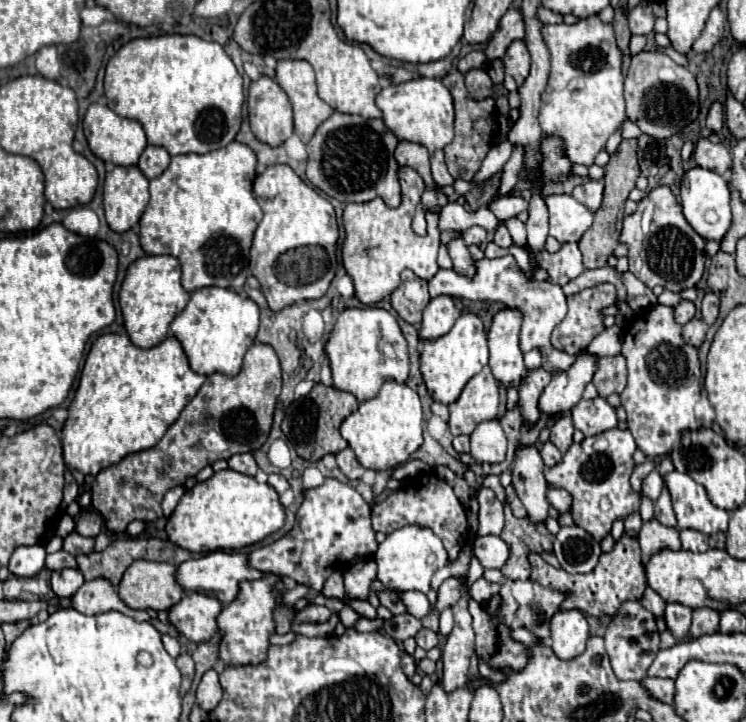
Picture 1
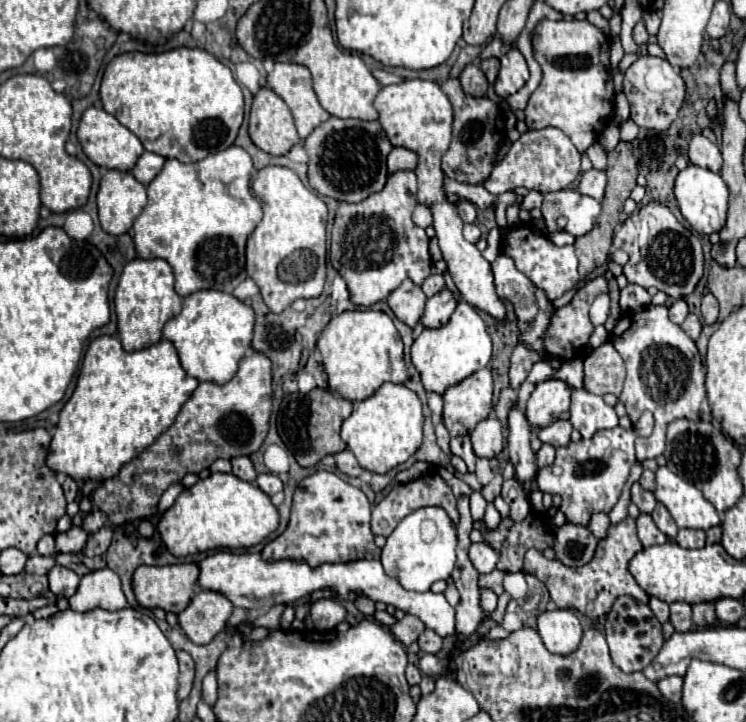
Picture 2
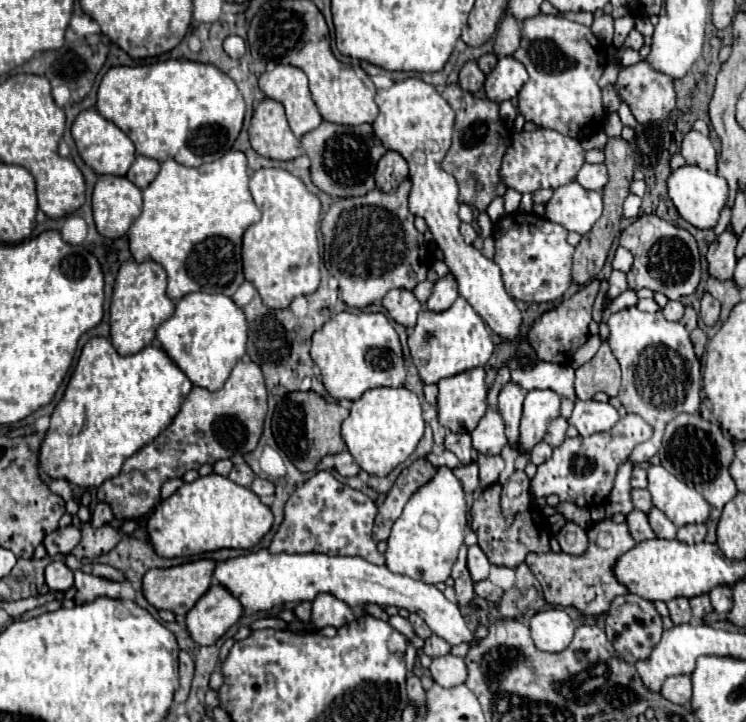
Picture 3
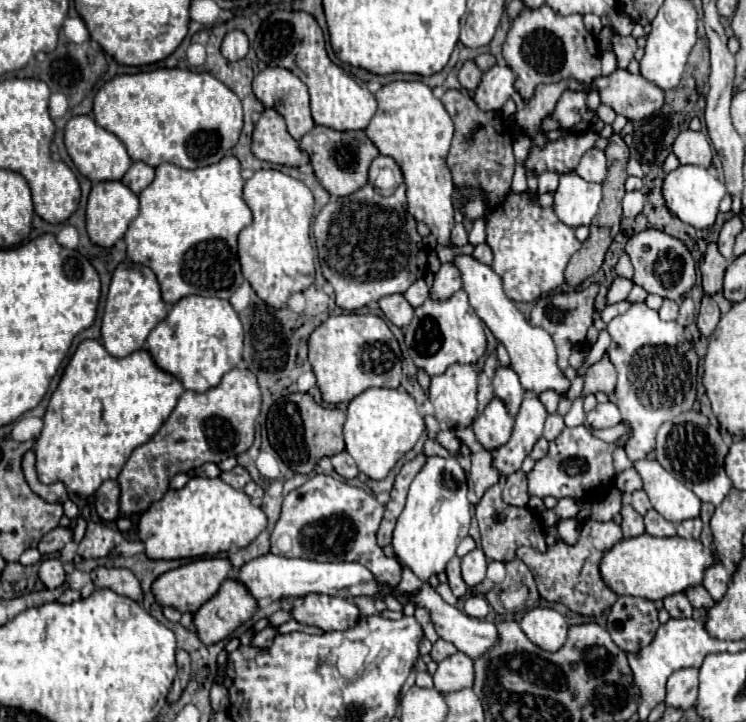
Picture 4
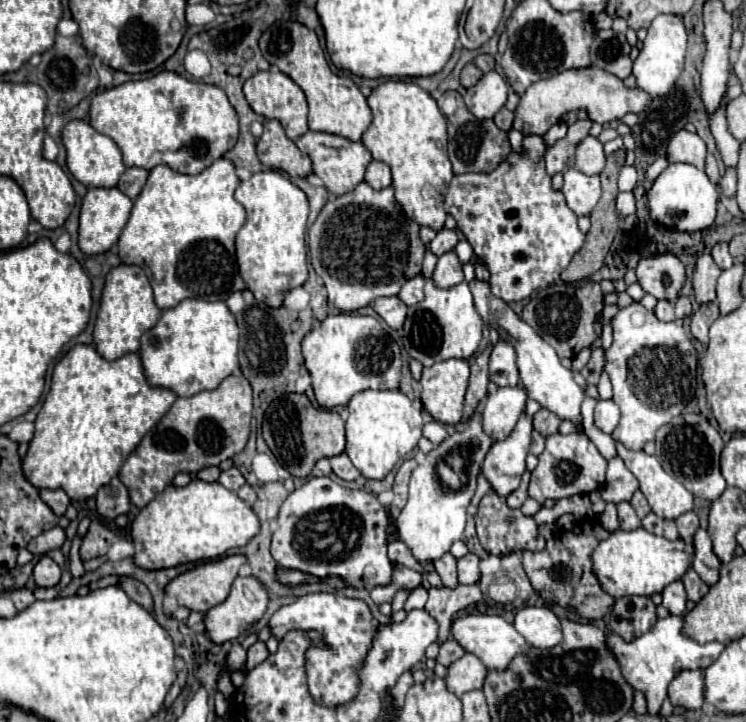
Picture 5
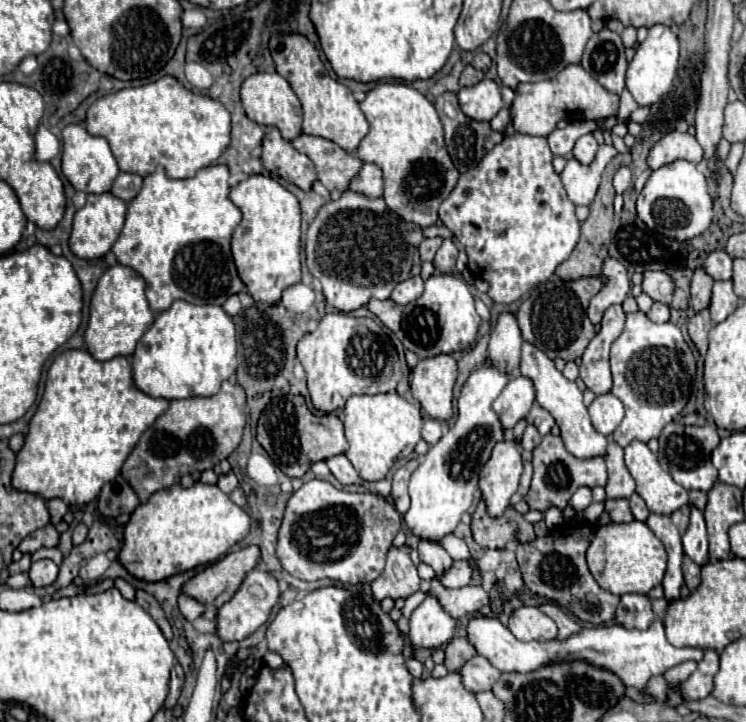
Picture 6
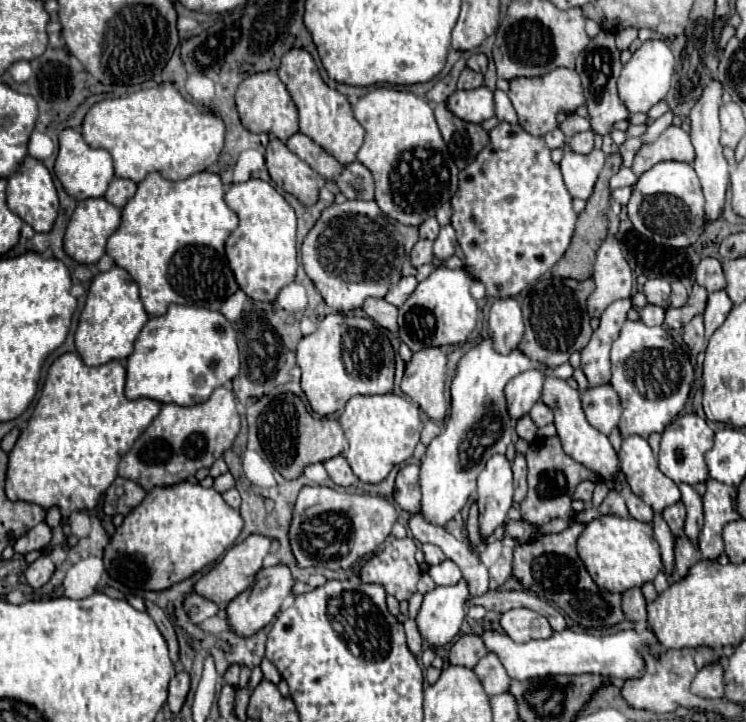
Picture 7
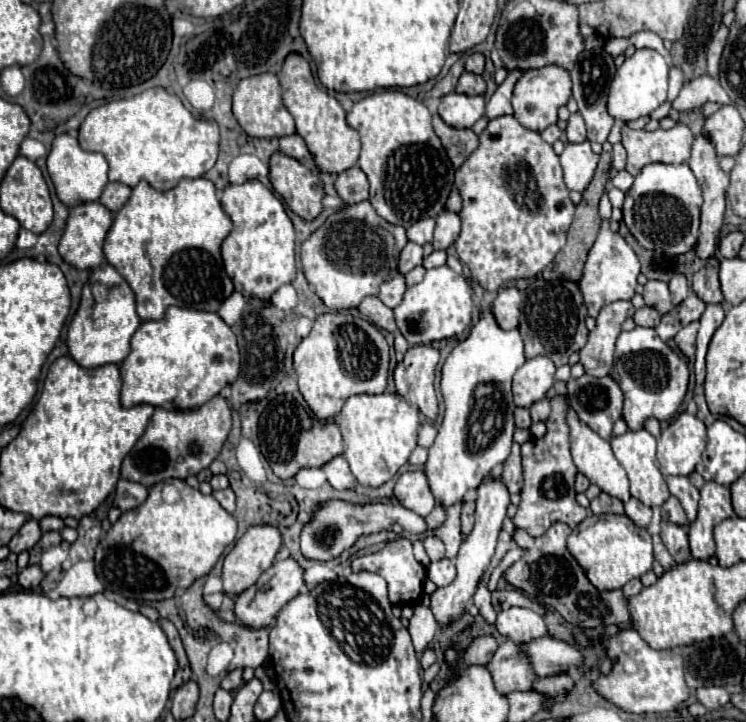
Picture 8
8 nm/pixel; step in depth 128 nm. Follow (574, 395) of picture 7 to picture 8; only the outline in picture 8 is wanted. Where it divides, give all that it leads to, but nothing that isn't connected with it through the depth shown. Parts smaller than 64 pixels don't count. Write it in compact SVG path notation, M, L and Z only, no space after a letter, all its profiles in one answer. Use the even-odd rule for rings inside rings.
M568 408L568 414L566 414L566 424L570 428L570 450L572 450L572 458L574 458L574 464L576 468L596 486L602 488L602 492L610 494L610 496L616 496L620 498L622 502L626 502L626 498L630 498L630 492L628 492L628 476L626 476L626 470L620 466L620 462L616 460L612 448L610 448L610 442L600 438L590 426L586 426L584 422L580 422L578 414Z

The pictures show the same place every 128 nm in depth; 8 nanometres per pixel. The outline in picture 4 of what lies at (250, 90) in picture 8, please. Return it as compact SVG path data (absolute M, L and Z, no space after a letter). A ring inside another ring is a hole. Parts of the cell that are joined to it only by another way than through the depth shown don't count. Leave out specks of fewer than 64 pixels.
M266 68L262 70L260 74L254 76L254 82L252 82L252 90L256 94L256 98L266 106L266 108L274 108L278 110L286 124L288 124L288 132L292 134L294 140L300 140L304 134L308 134L312 128L314 128L314 118L310 114L310 102L308 102L308 88L306 84L296 76L292 74L290 70L286 68Z

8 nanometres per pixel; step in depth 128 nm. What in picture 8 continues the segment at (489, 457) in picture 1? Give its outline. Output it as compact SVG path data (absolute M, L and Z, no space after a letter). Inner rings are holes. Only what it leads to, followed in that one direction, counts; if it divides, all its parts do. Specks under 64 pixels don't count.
M534 358L520 366L512 382L514 406L530 408L534 402L542 400L554 384L554 372L556 366L550 358Z

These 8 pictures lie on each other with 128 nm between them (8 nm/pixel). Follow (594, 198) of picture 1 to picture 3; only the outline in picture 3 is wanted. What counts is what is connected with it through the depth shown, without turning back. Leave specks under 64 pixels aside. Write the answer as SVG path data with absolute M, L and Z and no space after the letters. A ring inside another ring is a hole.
M584 164L582 170L578 172L578 178L576 182L580 186L584 186L586 190L596 190L600 192L606 182L608 182L608 172L606 172L606 166L604 164Z

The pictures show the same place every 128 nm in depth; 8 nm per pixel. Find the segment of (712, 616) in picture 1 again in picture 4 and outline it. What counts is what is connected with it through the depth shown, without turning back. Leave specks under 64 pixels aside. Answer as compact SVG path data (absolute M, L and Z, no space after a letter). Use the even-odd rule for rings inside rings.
M704 586L690 588L690 590L686 592L686 596L688 596L688 600L690 600L690 604L692 604L694 608L712 608L712 606L714 606L714 600L710 598L710 594L706 592Z

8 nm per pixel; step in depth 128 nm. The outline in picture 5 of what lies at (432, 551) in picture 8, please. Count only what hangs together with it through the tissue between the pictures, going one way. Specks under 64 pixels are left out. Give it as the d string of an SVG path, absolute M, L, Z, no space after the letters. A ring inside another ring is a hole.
M446 554L442 556L438 562L434 562L436 566L436 572L440 574L442 582L446 588L456 588L458 586L458 574L456 574L456 558L452 554Z

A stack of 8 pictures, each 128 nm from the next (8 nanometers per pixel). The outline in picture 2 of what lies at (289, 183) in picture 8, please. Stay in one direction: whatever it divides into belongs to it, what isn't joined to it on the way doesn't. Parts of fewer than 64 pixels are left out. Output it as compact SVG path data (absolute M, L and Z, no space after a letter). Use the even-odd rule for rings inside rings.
M266 86L254 94L250 108L250 138L258 148L274 156L288 154L292 144L298 142L290 108Z

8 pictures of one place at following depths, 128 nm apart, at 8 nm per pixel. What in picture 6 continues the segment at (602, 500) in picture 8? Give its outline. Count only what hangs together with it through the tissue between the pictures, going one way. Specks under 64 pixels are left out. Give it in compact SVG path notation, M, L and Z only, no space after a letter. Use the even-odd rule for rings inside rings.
M624 498L606 502L606 512L610 514L612 522L632 522L634 520L630 506L628 506L628 500L624 500Z

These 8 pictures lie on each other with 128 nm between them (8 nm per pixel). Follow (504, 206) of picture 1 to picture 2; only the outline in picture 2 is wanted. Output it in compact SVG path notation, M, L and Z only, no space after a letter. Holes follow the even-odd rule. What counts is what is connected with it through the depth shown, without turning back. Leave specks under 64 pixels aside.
M530 192L530 194L526 194L522 198L522 202L518 204L518 208L532 210L532 208L540 208L540 204L542 204L542 194L540 192Z

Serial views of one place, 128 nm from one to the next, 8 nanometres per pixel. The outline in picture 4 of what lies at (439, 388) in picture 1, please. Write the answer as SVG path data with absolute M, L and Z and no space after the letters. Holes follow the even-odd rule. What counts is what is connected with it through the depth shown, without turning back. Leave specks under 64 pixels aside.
M458 290L448 300L428 298L414 310L414 318L410 326L404 328L404 334L410 358L428 376L444 374L446 368L452 364L476 364L486 352L486 334L482 320L468 304L468 296L464 290Z

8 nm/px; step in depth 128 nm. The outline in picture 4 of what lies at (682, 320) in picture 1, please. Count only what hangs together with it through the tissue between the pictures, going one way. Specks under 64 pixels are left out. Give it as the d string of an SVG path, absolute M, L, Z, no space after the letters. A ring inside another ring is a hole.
M664 300L664 304L658 310L658 314L660 314L662 320L676 320L676 316L678 316L678 304L674 300Z

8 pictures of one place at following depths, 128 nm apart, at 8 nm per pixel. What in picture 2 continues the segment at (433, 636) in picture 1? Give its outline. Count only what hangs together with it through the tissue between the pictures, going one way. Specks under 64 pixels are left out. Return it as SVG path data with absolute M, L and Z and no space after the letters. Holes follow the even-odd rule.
M424 630L420 634L420 638L418 638L418 644L420 644L420 650L422 652L436 654L442 648L442 638L438 634L434 634L434 630Z

